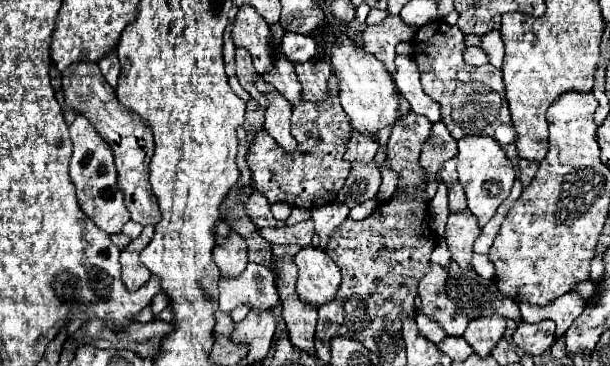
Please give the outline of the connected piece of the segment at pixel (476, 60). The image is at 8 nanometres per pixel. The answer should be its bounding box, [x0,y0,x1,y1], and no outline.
[463,47,489,67]

